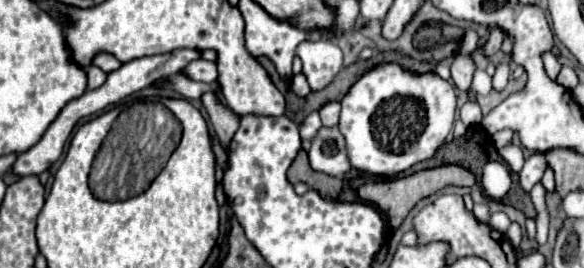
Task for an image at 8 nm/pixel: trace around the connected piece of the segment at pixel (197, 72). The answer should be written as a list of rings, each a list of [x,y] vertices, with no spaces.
[[[197,59],[197,61],[189,63],[181,73],[193,81],[203,81],[203,83],[217,81],[217,65],[211,61],[205,61],[205,59]]]

